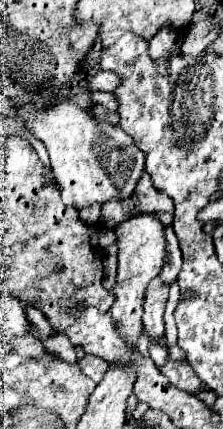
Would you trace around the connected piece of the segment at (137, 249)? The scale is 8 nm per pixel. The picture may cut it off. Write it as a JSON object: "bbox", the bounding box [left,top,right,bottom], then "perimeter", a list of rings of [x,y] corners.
{"bbox":[109,213,167,349],"perimeter":[[[139,213],[131,215],[129,219],[117,223],[113,227],[117,237],[117,283],[111,289],[115,295],[115,303],[109,309],[109,315],[115,323],[115,331],[119,333],[119,339],[125,343],[127,349],[137,347],[137,339],[143,331],[141,315],[143,315],[143,303],[145,303],[145,291],[149,283],[161,273],[167,257],[167,241],[165,241],[165,225],[159,221],[157,213]]]}

